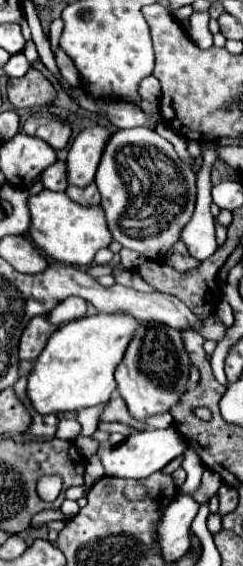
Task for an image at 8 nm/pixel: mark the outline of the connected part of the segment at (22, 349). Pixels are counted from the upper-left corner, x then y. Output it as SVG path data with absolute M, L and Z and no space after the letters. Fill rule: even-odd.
M33 317L29 321L29 325L25 327L21 341L19 341L19 359L27 359L33 361L37 359L37 355L41 355L49 335L55 331L57 327L49 327L49 323L45 323L45 317Z

